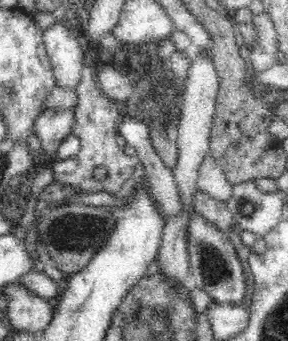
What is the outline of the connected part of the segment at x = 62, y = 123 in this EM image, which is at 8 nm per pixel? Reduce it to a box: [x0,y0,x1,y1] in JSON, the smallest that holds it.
[33,108,75,153]

